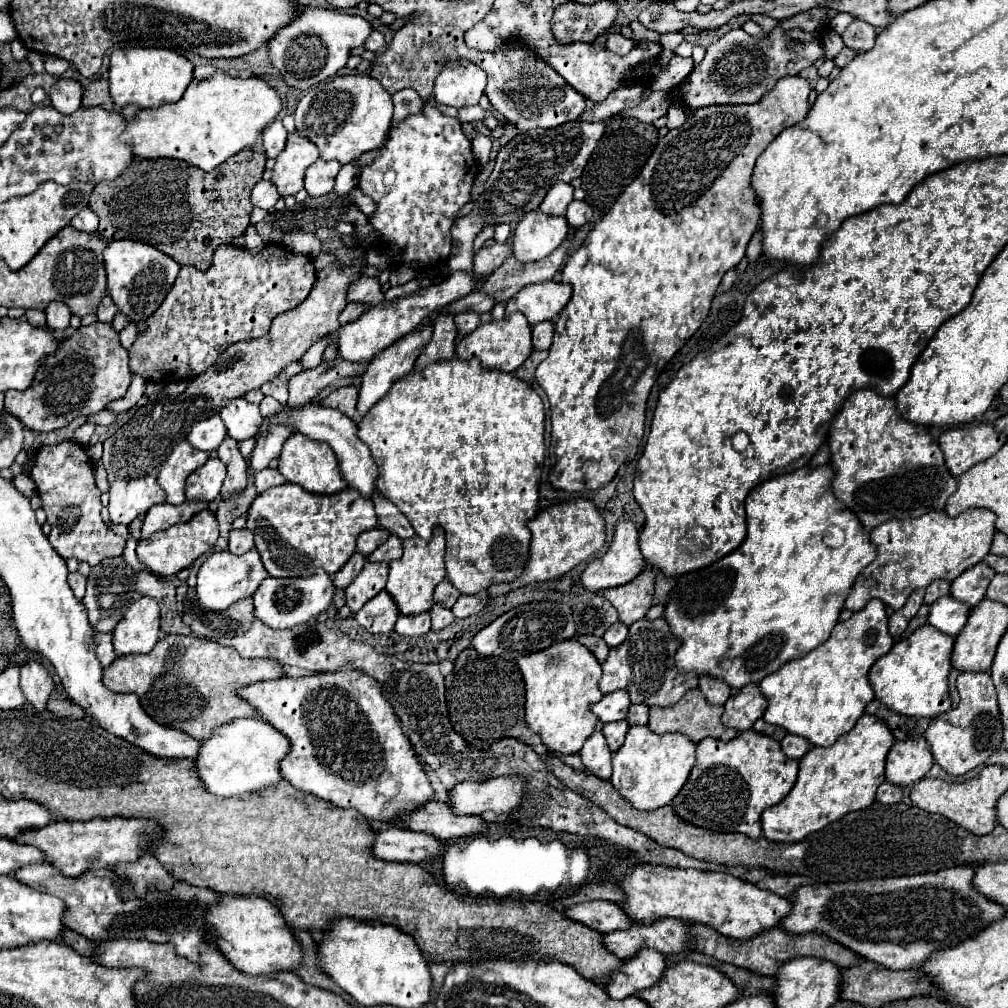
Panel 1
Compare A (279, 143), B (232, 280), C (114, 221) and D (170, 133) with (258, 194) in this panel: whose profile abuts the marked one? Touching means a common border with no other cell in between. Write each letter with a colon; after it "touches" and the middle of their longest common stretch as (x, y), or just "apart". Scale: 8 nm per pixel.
A: apart
B: apart
C: touches (251, 191)
D: apart

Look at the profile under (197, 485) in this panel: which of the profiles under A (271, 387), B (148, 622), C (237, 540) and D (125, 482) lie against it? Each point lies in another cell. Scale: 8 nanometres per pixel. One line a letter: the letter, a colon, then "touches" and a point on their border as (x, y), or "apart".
A: apart
B: apart
C: apart
D: apart

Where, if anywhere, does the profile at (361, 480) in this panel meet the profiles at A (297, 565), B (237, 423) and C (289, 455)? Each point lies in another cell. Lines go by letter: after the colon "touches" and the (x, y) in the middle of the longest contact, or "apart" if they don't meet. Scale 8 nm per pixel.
A: touches (359, 493)
B: touches (259, 424)
C: touches (331, 450)

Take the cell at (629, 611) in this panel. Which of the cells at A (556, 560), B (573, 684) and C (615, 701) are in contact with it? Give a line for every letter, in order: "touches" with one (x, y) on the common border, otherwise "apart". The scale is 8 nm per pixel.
A: apart
B: apart
C: apart

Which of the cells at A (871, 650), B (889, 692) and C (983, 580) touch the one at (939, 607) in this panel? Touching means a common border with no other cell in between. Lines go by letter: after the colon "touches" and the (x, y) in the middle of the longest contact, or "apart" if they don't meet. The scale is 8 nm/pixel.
A: apart
B: touches (939, 631)
C: touches (959, 601)

